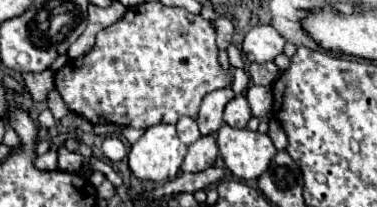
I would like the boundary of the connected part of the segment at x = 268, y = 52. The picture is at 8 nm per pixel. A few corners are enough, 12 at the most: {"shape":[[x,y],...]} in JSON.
{"shape":[[271,24],[255,26],[243,40],[249,62],[269,62],[285,38]]}

